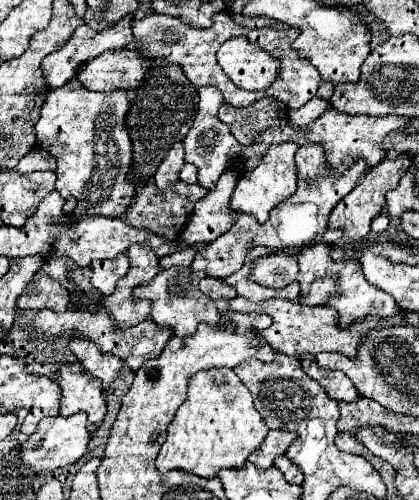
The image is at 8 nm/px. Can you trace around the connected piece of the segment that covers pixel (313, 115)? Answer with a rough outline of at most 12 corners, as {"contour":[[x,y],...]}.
{"contour":[[313,97],[289,111],[287,123],[305,127],[331,109],[331,103]]}

